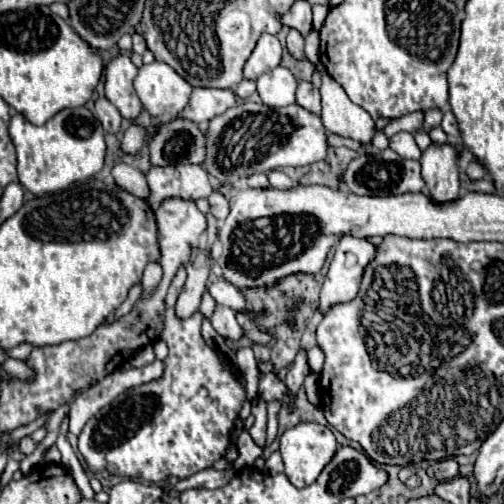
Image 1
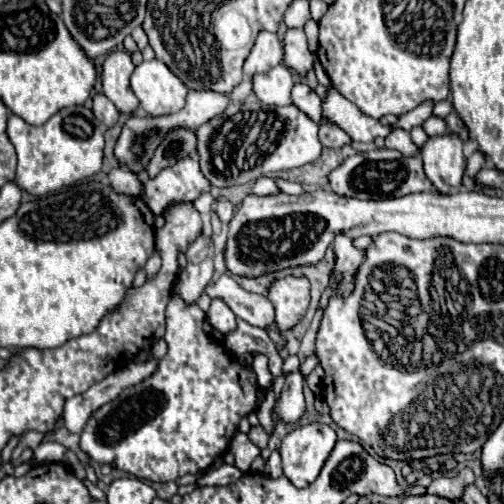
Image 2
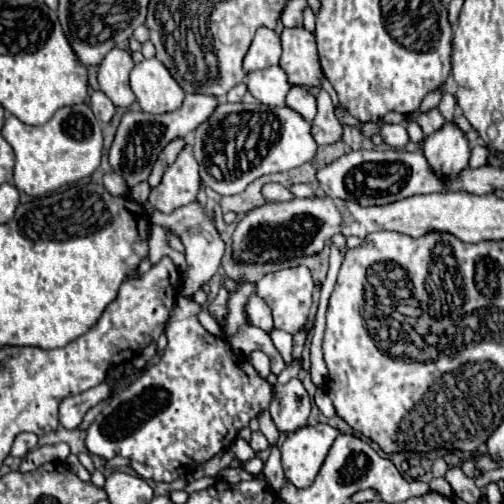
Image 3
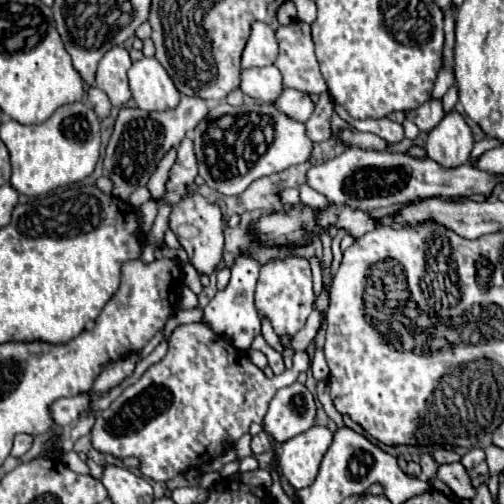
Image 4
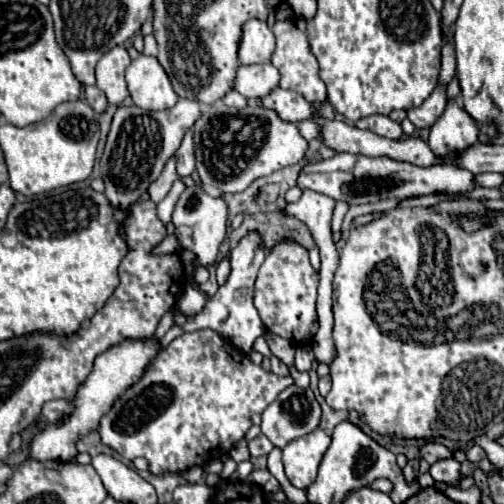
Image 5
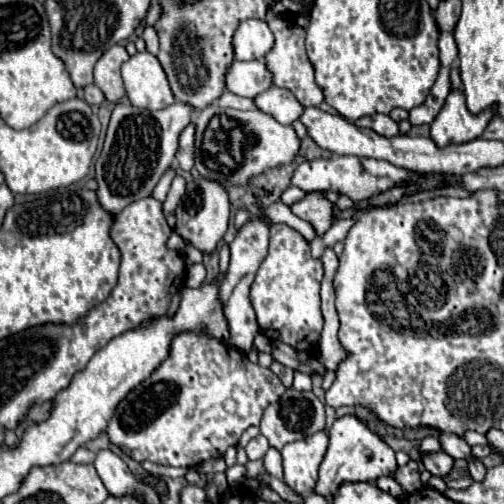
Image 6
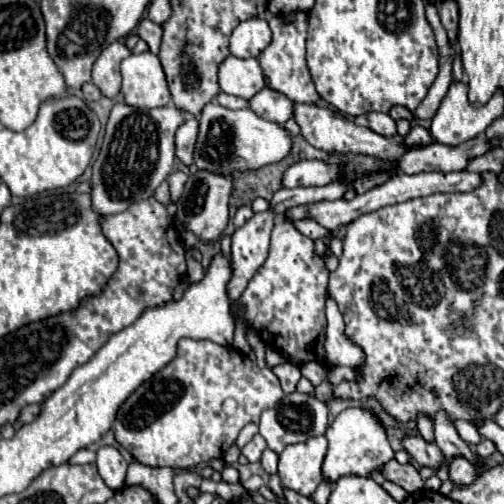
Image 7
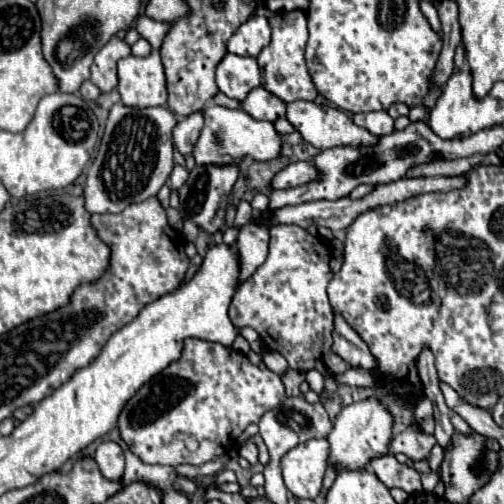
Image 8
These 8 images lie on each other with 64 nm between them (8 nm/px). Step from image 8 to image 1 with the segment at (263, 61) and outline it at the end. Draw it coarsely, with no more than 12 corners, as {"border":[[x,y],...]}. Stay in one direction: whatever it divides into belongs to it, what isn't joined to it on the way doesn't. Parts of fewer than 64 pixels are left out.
{"border":[[290,30],[286,42],[294,58],[304,56],[304,38]]}

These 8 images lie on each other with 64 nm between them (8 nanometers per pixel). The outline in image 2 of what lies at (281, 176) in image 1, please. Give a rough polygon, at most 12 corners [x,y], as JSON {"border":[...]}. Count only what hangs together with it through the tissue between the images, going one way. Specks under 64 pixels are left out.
{"border":[[276,178],[276,186],[286,194],[302,194],[298,182]]}

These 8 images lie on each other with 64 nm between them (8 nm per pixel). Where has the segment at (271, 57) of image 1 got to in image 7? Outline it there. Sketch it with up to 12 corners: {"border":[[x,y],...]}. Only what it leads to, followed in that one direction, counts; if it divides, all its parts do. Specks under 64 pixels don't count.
{"border":[[262,18],[234,28],[230,52],[236,58],[258,58],[272,32]]}

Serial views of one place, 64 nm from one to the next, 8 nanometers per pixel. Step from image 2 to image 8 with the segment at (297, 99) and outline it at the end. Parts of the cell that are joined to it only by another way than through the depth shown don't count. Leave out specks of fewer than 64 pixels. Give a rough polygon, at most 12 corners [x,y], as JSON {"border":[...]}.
{"border":[[254,88],[242,108],[258,118],[284,118],[284,100]]}

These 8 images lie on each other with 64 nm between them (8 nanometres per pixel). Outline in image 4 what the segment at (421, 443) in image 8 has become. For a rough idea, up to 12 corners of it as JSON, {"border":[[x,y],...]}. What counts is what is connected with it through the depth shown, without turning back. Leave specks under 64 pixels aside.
{"border":[[460,462],[442,464],[436,478],[458,498],[472,500],[476,488]]}

